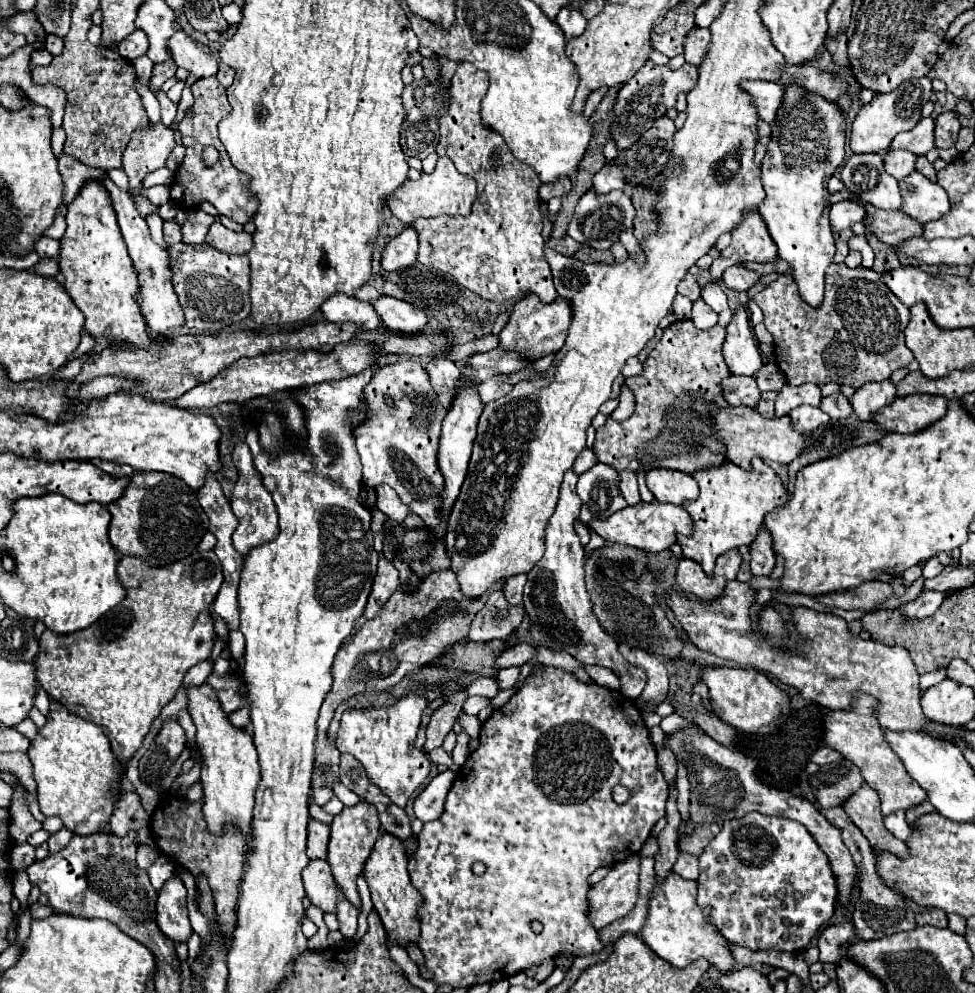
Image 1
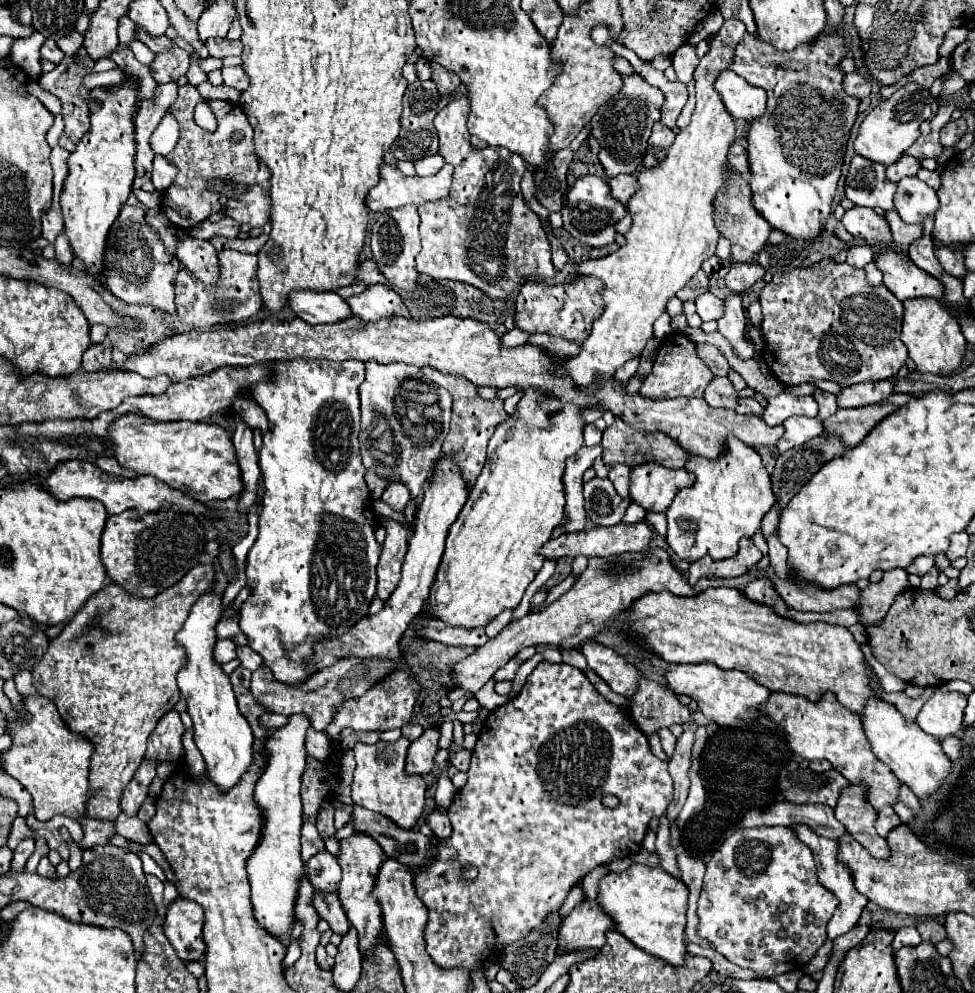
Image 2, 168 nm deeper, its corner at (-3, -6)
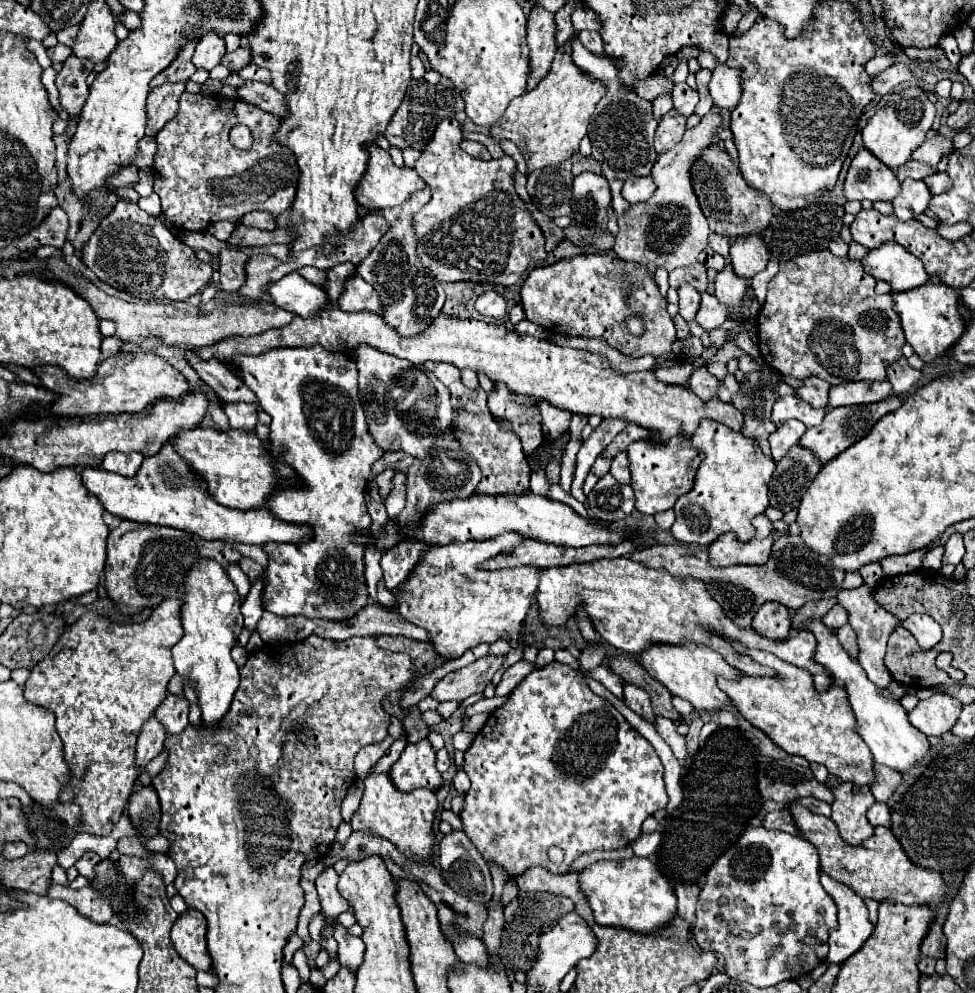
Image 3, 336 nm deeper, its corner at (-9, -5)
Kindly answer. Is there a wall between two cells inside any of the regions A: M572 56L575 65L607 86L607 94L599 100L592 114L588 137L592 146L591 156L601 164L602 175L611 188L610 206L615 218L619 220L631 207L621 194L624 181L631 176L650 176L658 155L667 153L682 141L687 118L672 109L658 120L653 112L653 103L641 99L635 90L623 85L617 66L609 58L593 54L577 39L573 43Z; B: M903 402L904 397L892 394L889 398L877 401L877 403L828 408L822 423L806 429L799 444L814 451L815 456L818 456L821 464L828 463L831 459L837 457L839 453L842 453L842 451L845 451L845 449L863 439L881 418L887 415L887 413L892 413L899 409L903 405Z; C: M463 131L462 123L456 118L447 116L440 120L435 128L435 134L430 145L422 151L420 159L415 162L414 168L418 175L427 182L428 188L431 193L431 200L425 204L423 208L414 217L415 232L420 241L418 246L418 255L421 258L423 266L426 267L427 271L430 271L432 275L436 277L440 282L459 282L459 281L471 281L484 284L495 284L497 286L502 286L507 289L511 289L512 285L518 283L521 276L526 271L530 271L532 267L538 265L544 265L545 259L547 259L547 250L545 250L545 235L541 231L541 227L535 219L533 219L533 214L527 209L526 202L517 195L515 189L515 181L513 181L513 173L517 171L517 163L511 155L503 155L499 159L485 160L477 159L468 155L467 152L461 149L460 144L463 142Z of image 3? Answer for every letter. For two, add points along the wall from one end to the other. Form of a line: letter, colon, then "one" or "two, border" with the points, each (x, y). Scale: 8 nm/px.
A: two, border (658, 120), (653, 135), (653, 147), (658, 154)
B: one
C: one

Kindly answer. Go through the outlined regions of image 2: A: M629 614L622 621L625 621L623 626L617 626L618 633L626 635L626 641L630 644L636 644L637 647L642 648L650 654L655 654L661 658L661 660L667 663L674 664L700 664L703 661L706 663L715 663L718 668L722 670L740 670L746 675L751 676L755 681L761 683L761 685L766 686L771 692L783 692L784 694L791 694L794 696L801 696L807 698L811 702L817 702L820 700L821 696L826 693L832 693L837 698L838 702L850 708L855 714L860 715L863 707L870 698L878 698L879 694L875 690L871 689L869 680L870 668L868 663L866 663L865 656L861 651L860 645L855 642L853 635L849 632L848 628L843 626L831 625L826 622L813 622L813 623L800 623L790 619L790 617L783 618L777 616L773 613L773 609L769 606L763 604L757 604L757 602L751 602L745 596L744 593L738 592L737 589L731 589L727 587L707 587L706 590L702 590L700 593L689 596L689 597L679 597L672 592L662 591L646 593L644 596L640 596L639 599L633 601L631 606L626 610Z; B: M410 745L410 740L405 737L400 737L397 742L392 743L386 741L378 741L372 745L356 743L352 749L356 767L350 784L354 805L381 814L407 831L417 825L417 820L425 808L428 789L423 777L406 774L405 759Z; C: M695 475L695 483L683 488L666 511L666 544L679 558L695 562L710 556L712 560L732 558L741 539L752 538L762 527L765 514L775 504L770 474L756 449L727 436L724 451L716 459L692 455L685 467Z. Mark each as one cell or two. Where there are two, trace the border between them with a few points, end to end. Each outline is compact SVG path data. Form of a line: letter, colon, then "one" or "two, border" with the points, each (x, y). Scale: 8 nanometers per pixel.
A: one
B: one
C: one

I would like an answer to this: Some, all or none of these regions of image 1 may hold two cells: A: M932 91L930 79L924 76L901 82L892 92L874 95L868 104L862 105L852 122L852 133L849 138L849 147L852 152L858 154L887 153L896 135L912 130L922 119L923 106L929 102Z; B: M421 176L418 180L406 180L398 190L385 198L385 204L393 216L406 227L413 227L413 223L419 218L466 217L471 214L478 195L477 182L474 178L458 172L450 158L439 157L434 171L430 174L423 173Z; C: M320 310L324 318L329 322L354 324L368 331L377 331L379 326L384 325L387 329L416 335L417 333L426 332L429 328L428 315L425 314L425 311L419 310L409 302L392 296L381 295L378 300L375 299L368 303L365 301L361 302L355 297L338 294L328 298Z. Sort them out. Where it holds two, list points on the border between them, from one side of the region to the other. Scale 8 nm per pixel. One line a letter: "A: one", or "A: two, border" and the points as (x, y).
A: one
B: one
C: two, border (371, 302), (377, 313), (382, 324)

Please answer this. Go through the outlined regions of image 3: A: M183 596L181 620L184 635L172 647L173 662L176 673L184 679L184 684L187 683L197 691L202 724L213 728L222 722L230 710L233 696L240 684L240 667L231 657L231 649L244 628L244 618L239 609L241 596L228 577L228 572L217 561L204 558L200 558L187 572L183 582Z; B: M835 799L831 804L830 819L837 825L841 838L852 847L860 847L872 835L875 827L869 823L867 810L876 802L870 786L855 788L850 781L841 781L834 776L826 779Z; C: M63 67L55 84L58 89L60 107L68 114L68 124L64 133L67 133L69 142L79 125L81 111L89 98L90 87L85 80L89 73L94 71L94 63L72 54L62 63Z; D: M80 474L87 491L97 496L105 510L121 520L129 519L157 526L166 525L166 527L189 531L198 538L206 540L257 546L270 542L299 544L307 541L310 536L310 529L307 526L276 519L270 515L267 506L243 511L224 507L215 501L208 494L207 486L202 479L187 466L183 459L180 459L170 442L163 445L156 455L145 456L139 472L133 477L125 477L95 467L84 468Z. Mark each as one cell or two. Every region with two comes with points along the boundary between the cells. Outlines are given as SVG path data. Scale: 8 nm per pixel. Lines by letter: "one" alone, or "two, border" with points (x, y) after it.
A: one
B: one
C: one
D: one

